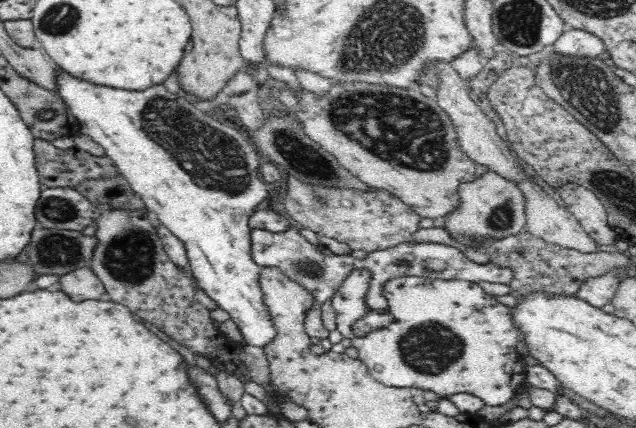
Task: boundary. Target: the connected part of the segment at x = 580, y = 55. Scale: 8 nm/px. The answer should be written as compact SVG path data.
M566 29L566 33L552 45L552 53L562 59L580 59L580 61L596 61L604 53L604 45L600 39Z

